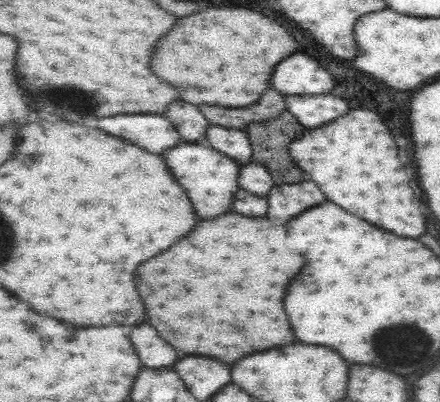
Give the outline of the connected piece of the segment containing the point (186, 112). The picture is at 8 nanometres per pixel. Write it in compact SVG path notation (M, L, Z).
M176 100L170 102L161 115L170 121L182 142L203 142L208 124L196 106Z

